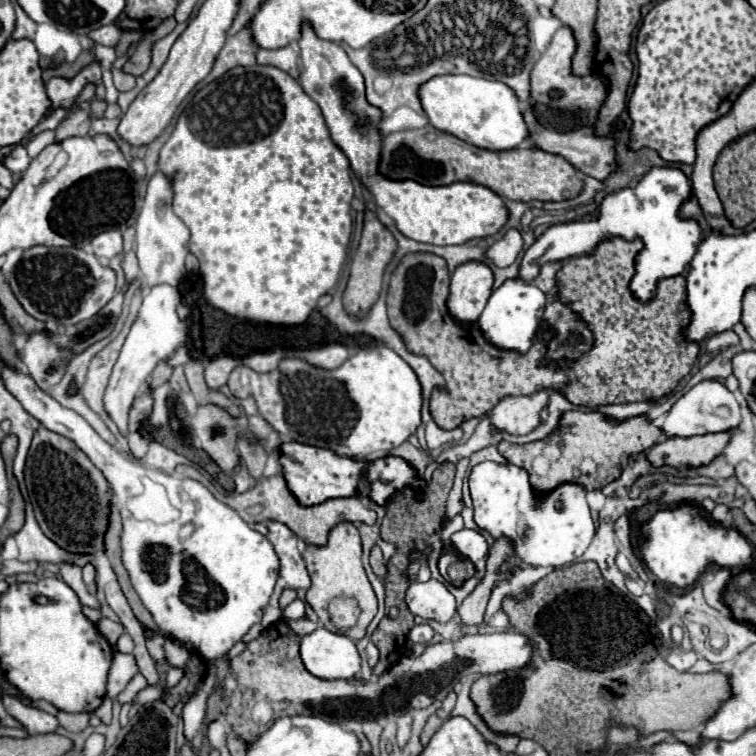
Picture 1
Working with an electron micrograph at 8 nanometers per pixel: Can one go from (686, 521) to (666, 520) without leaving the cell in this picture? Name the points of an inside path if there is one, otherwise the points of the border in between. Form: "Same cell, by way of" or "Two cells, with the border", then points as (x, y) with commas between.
Same cell, by way of (682, 522)

